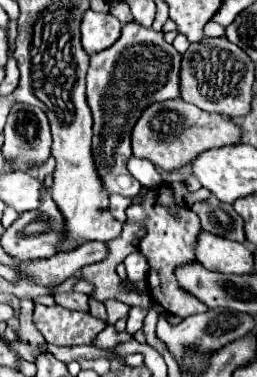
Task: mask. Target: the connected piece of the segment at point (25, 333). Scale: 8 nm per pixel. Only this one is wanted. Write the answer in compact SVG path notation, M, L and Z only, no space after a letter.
M22 299L20 301L20 329L16 333L18 341L20 343L28 343L32 347L46 345L44 335L36 329L36 325L32 321L32 309L34 309L34 303L30 299Z

